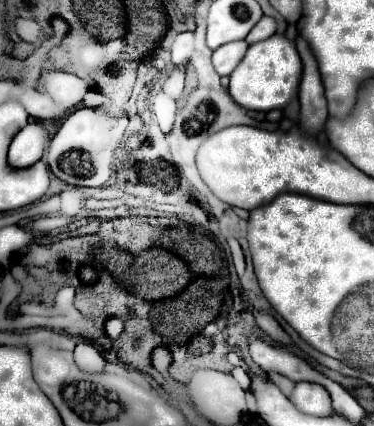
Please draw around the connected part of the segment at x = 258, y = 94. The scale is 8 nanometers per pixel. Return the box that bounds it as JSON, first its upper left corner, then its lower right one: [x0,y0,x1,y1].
[229,33,301,111]

